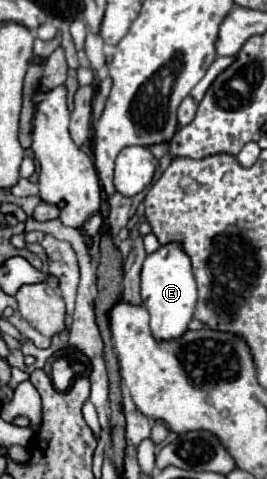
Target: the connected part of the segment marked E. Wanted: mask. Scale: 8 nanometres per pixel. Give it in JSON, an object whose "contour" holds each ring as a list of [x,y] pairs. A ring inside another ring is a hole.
{"contour":[[[180,243],[162,245],[158,251],[146,255],[142,267],[142,305],[150,313],[150,329],[156,339],[176,339],[192,321],[196,305],[196,279],[192,275],[192,265],[188,253],[184,253]]]}

